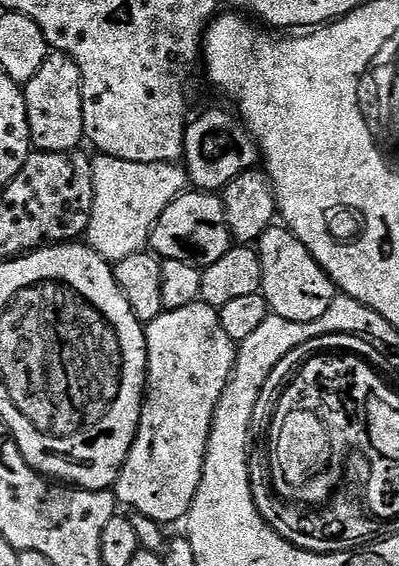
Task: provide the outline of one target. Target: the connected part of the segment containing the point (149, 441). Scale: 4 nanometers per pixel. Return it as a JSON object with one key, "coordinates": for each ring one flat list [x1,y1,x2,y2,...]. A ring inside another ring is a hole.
{"coordinates":[[199,301,185,305,182,309,164,310,154,321,146,324,144,340,148,350,144,404,140,410,140,424,132,448,115,481,114,494,123,506,125,503,129,507,129,512,150,517,161,525,169,525,168,523,176,523,179,519,181,522,187,516,198,493,206,445,210,441,210,429,214,421,214,409,236,364,237,344,226,337,219,310]]}

